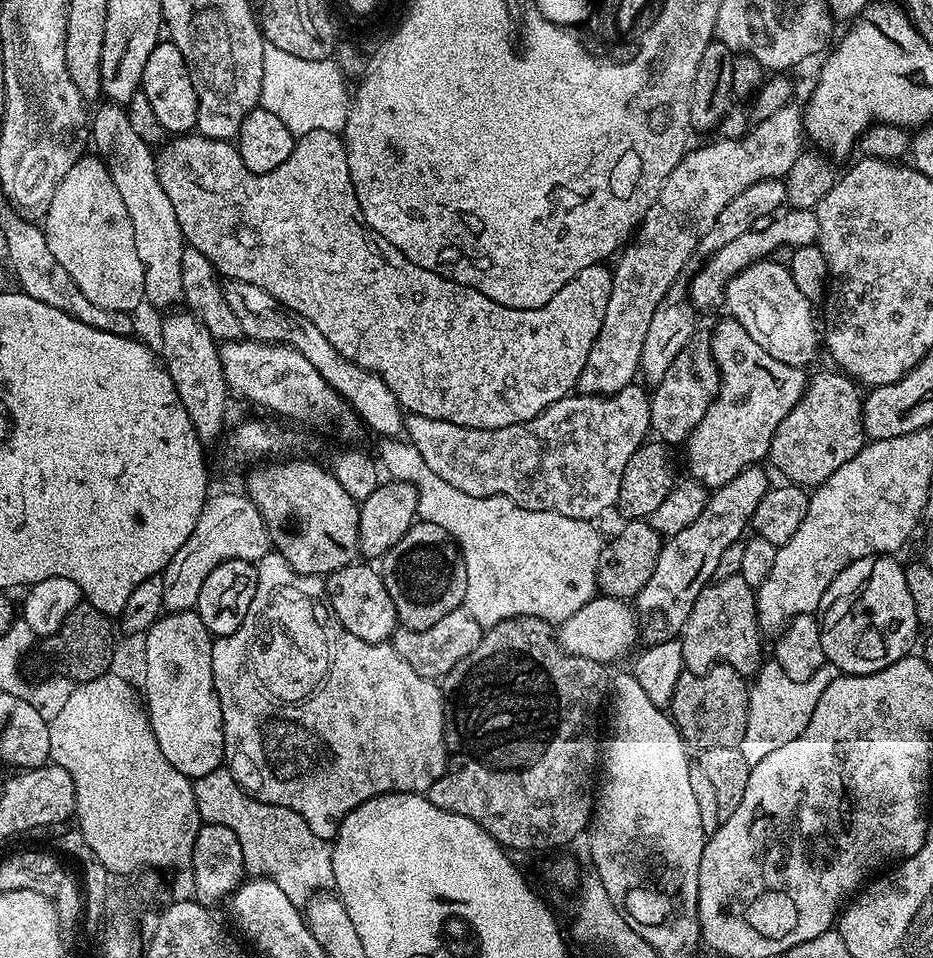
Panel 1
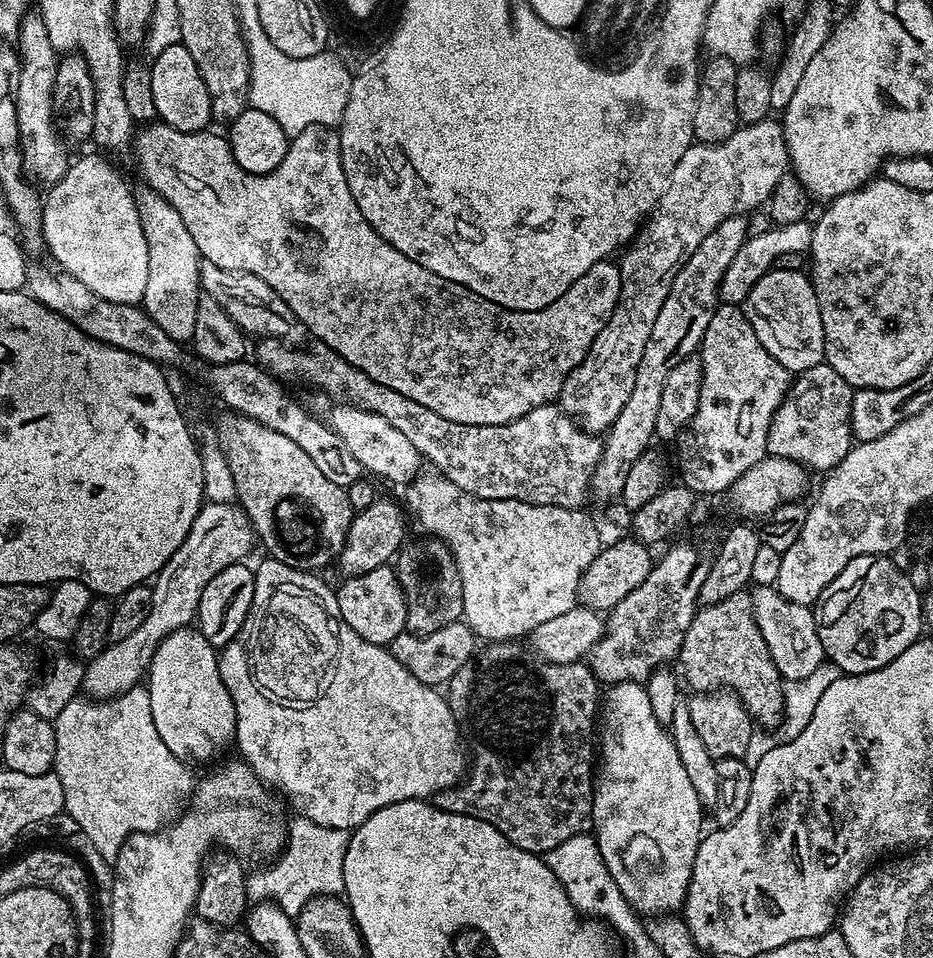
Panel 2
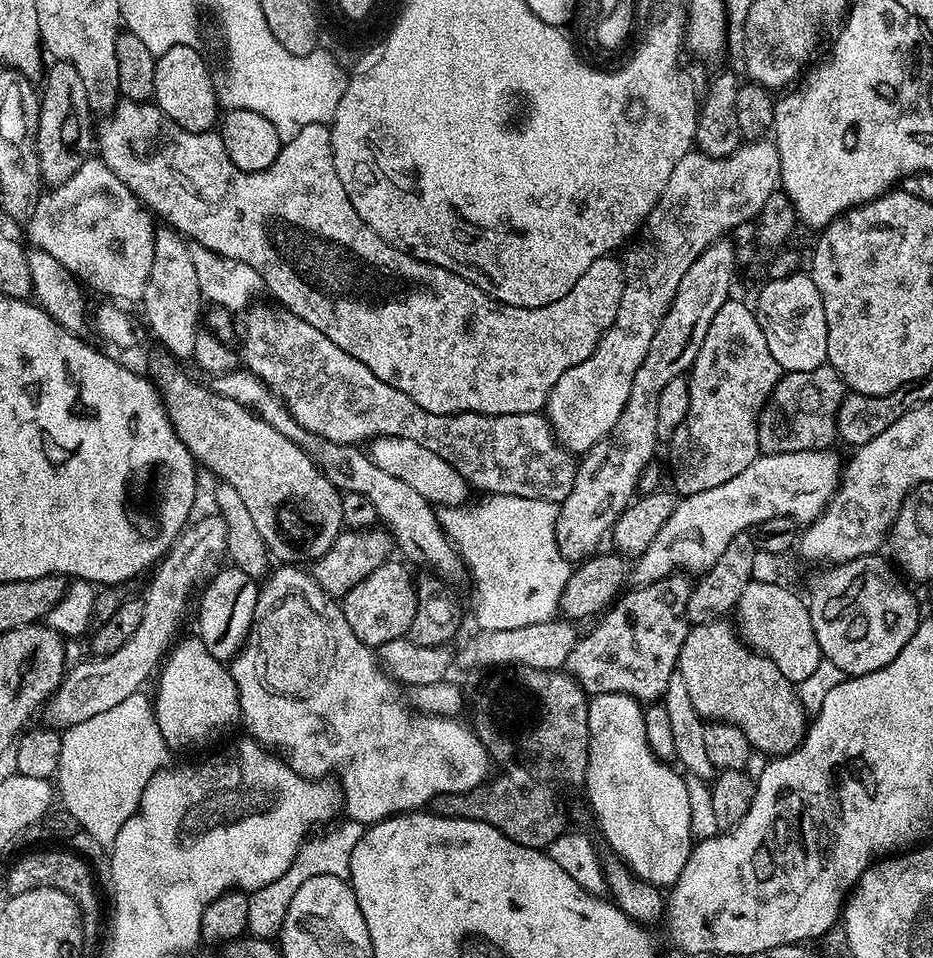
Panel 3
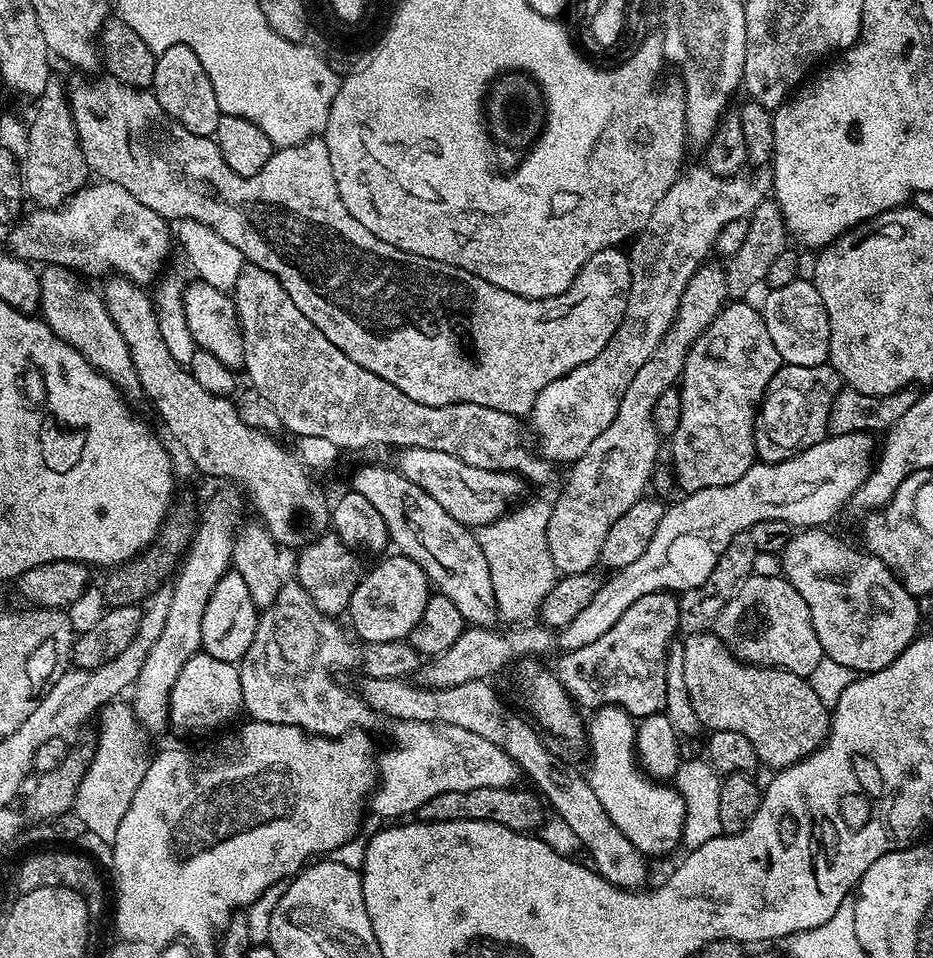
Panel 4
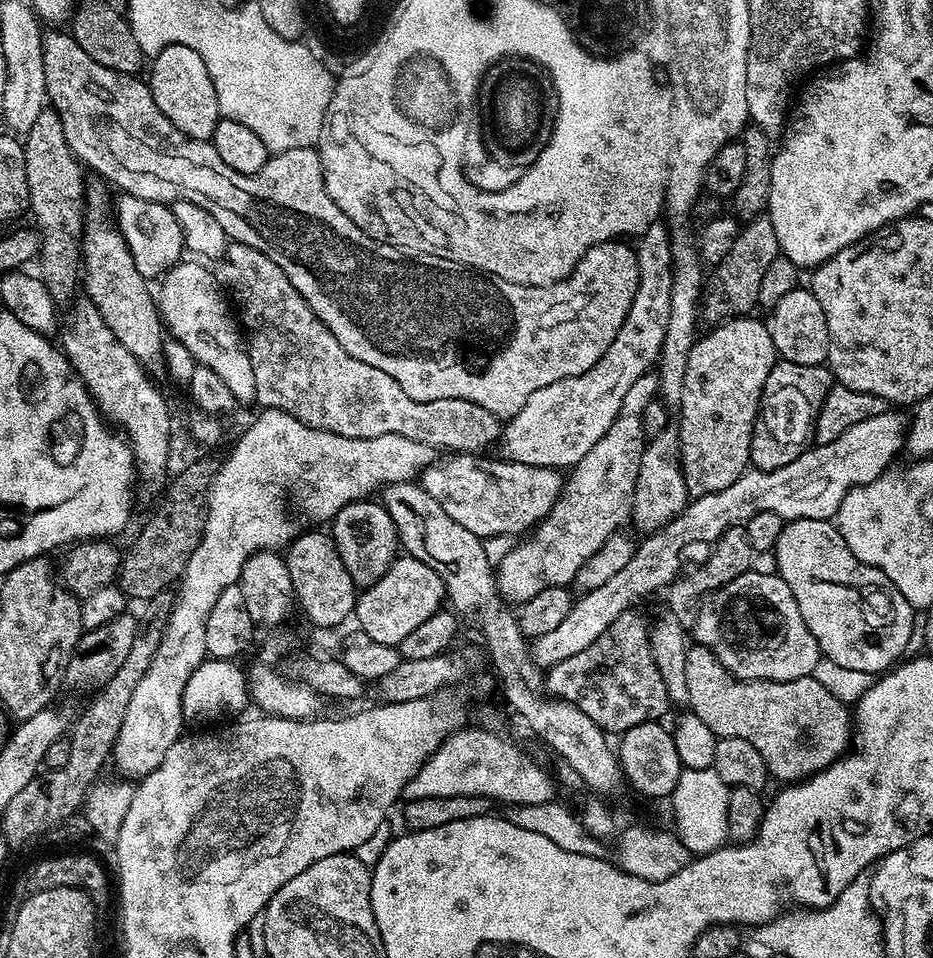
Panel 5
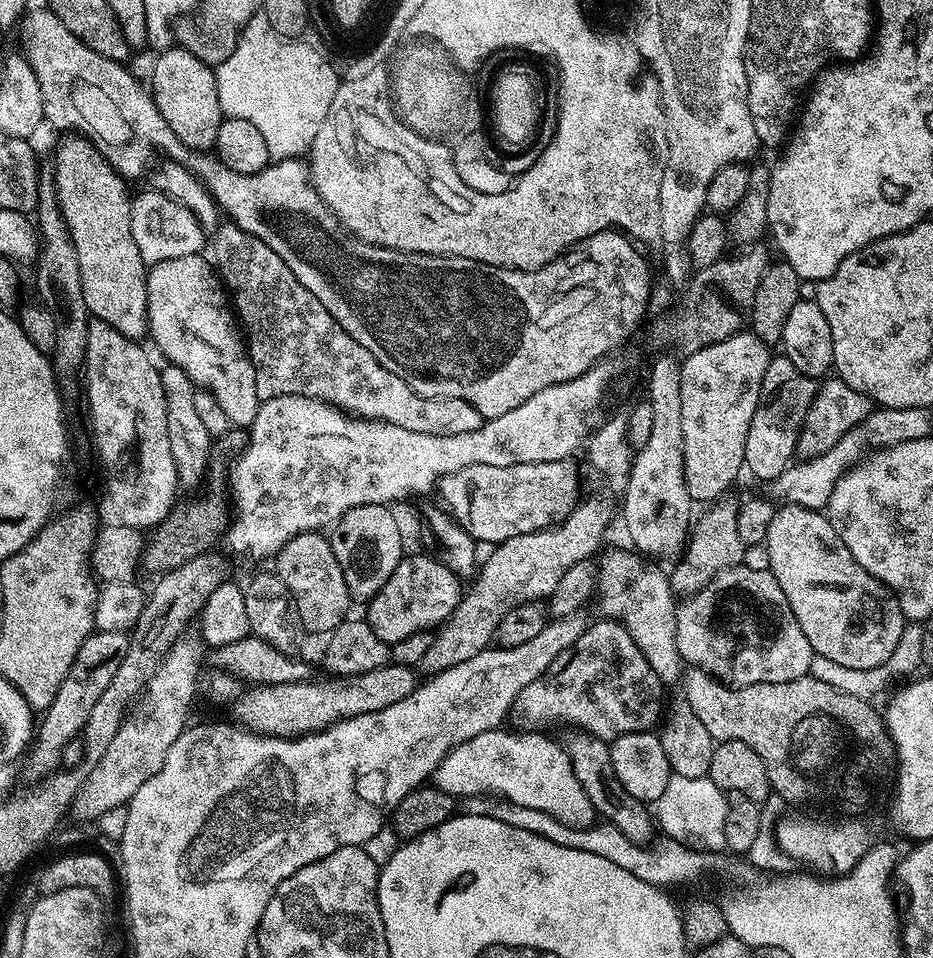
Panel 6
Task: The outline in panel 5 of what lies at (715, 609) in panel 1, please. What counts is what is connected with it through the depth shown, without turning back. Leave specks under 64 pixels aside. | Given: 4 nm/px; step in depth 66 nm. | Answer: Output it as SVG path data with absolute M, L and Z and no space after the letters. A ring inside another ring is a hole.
M693 643L686 654L686 694L690 712L700 718L717 738L729 733L746 736L751 746L762 754L769 777L776 779L777 776L784 780L780 782L806 780L808 775L804 770L815 770L817 773L830 767L849 751L854 735L854 716L849 705L834 698L834 694L830 694L830 690L826 690L826 686L822 686L822 682L818 682L812 675L794 678L790 682L738 680L724 669L718 658L714 658L710 649L698 643Z

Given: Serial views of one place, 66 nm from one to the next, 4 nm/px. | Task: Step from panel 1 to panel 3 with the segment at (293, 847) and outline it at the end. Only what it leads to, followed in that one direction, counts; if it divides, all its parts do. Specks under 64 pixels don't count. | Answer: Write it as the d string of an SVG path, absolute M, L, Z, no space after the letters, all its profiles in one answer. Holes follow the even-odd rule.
M345 819L343 823L337 823L335 826L316 834L321 834L321 836L313 835L305 840L304 845L298 850L290 870L286 870L286 874L282 874L282 878L270 882L270 886L262 886L257 892L248 896L248 932L251 935L257 936L259 940L272 940L279 933L280 924L290 906L290 898L294 898L298 888L304 882L310 882L310 878L318 878L322 874L348 876L354 846L358 846L365 825L349 819Z

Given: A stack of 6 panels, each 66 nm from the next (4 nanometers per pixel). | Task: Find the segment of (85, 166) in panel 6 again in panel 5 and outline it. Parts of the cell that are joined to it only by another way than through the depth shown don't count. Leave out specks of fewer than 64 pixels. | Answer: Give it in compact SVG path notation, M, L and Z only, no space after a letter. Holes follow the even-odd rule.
M89 183L86 188L86 219L82 229L82 288L83 291L88 291L85 292L87 299L94 302L98 314L102 314L102 322L110 326L114 338L118 338L118 342L122 342L122 346L126 346L126 350L130 350L130 354L138 358L138 362L148 373L160 378L160 375L163 377L166 372L164 362L166 329L164 321L160 318L160 306L153 289L152 292L148 289L149 281L138 272L134 258L117 228L113 213L110 211L110 202L108 206L109 189L103 183L100 184Z

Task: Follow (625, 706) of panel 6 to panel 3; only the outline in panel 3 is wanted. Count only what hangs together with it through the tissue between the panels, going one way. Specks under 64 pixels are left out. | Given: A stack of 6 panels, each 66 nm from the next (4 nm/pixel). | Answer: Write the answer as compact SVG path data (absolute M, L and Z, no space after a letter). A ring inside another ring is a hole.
M673 574L655 580L652 584L641 584L625 591L603 613L600 625L577 639L572 653L568 655L567 671L592 696L598 694L626 694L641 702L656 702L663 697L670 678L678 671L682 642L686 642L690 623L687 616L687 600L693 581L684 574Z

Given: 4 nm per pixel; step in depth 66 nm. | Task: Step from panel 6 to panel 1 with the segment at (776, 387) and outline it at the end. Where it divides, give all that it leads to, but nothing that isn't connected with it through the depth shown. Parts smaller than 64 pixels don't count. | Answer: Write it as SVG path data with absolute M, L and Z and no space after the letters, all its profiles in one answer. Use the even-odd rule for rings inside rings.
M839 370L832 372L820 372L816 377L809 379L804 385L804 393L800 401L782 418L778 430L772 439L772 445L768 456L772 464L781 472L785 481L801 486L818 486L838 470L838 466L846 466L854 454L858 454L864 448L866 437L862 426L862 392L857 381L849 378Z

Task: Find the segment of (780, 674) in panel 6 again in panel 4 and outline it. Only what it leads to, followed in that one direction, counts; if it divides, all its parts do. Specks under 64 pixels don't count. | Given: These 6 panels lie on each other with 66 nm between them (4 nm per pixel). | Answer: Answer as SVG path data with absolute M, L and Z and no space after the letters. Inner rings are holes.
M752 574L747 580L741 581L736 592L722 606L714 631L732 655L745 664L781 668L784 672L793 672L806 678L814 666L825 659L822 642L818 642L818 634L814 634L810 610L802 594L798 594L798 590L794 590L794 586L783 575L762 578Z

